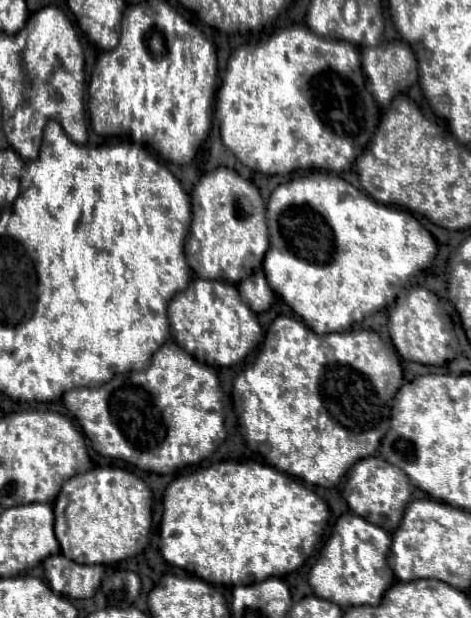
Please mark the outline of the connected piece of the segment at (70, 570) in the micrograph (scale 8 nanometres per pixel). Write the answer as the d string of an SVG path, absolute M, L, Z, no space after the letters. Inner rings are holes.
M62 554L44 560L44 576L50 588L56 594L74 600L92 598L102 582L102 574L104 574L104 566L76 564L72 560L66 560Z

